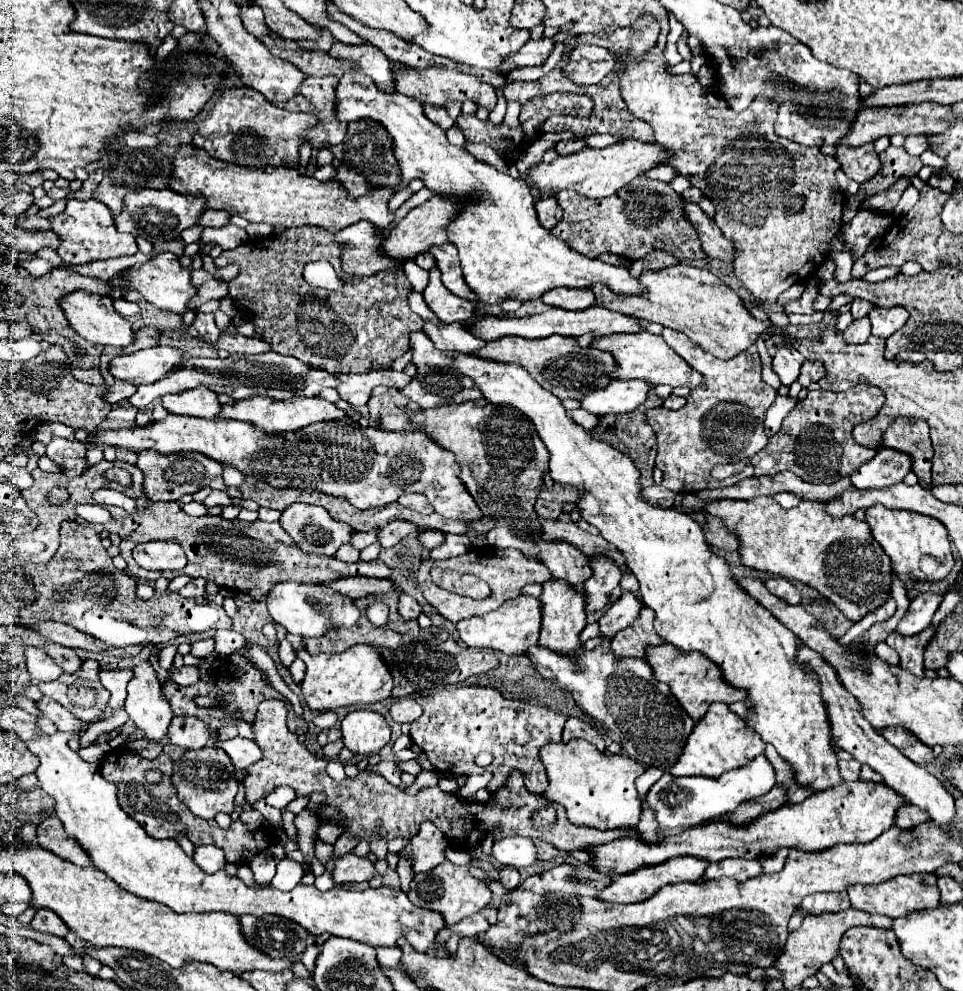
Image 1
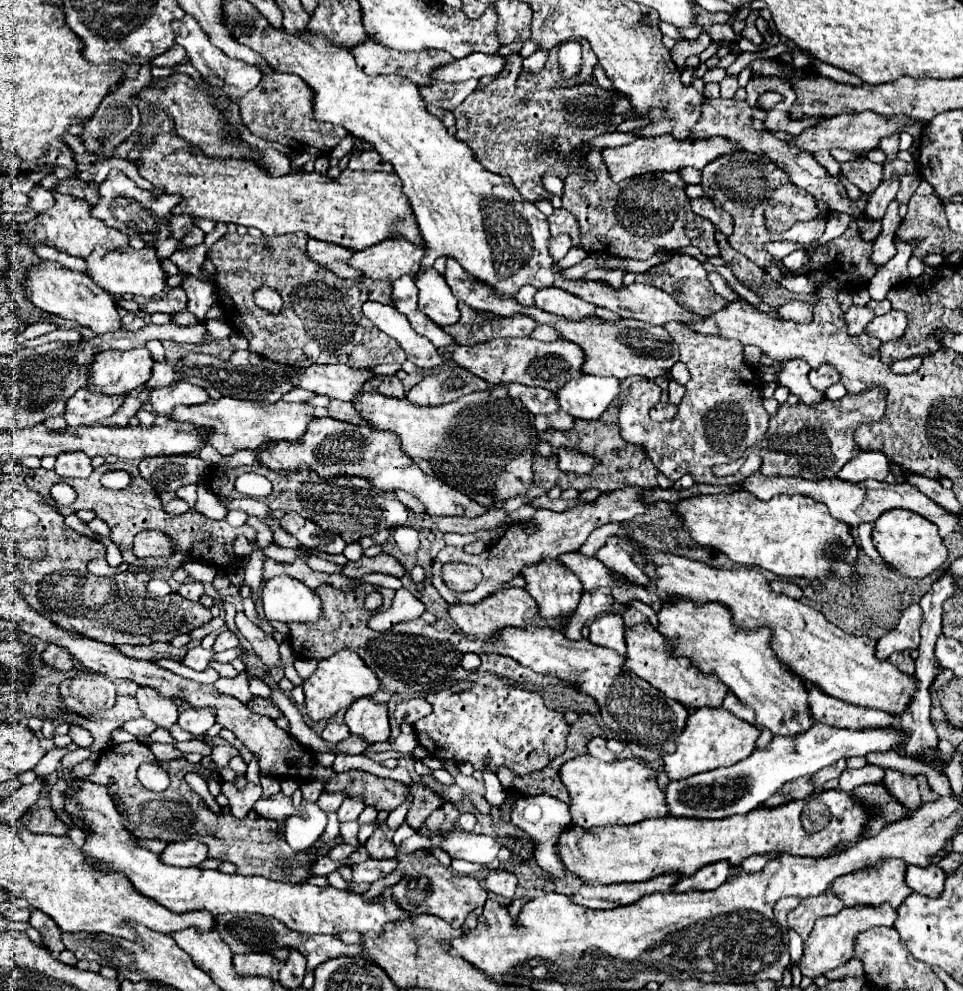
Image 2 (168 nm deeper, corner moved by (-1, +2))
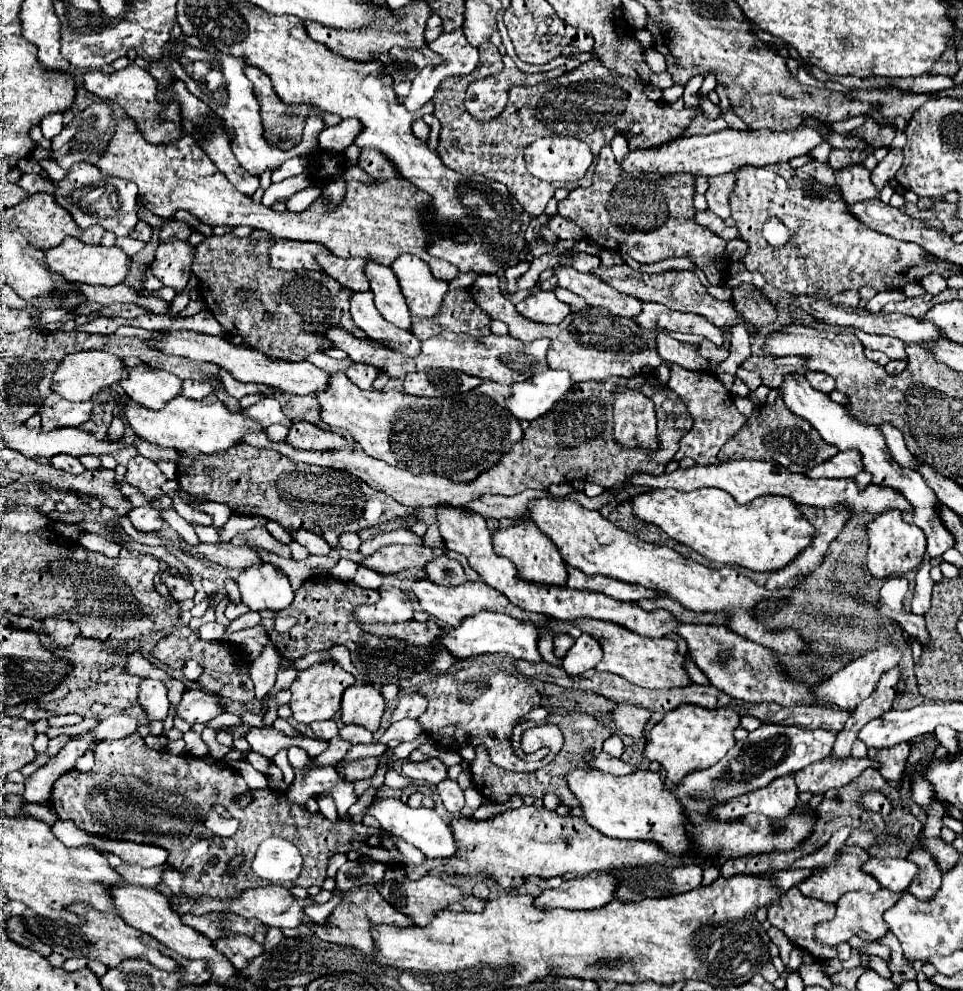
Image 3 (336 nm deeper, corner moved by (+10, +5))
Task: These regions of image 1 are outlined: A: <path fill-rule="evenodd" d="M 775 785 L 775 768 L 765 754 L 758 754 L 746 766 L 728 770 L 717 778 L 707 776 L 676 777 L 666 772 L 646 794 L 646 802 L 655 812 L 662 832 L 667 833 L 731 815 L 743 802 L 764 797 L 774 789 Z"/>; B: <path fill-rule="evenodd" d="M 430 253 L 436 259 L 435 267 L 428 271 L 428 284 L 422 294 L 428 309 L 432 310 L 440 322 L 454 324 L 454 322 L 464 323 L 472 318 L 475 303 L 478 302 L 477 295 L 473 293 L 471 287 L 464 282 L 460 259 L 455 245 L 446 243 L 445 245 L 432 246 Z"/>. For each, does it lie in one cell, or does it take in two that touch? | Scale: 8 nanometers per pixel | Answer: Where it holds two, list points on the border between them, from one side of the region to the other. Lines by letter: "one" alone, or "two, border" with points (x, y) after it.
A: one
B: two, border (435, 267), (439, 270), (442, 283), (452, 293), (474, 303)

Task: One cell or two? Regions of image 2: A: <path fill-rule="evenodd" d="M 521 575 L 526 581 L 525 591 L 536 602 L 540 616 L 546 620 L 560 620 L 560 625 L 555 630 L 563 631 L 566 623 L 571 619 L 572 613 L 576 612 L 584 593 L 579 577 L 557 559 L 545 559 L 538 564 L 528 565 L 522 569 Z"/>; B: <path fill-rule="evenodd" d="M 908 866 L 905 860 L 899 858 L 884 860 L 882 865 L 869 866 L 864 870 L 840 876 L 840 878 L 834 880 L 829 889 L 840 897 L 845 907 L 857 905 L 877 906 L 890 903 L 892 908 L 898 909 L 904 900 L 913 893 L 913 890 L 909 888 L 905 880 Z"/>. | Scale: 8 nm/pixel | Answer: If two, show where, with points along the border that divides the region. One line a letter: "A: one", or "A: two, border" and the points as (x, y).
A: one
B: one

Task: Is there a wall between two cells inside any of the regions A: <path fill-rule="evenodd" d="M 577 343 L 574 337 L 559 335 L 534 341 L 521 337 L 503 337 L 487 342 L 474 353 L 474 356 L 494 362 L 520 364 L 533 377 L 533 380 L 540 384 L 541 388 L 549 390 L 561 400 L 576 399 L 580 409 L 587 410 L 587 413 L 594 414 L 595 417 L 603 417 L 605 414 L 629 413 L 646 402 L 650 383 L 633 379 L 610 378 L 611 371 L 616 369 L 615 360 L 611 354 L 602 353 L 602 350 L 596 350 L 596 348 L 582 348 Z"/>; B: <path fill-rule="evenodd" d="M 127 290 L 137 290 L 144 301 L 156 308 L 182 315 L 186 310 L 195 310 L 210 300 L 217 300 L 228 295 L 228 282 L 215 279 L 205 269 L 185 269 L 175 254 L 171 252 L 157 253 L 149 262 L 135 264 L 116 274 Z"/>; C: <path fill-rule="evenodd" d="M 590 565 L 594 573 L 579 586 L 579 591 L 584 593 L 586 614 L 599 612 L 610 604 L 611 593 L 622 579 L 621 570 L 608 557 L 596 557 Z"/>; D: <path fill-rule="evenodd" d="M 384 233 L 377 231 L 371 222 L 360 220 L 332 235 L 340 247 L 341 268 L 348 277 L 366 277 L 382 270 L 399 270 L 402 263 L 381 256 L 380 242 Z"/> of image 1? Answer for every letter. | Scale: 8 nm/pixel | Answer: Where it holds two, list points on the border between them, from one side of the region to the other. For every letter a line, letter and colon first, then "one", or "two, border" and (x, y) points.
A: two, border (612, 380), (604, 386), (589, 390), (577, 400)
B: two, border (191, 271), (190, 283), (195, 290), (195, 295), (187, 303), (188, 308)
C: one
D: one

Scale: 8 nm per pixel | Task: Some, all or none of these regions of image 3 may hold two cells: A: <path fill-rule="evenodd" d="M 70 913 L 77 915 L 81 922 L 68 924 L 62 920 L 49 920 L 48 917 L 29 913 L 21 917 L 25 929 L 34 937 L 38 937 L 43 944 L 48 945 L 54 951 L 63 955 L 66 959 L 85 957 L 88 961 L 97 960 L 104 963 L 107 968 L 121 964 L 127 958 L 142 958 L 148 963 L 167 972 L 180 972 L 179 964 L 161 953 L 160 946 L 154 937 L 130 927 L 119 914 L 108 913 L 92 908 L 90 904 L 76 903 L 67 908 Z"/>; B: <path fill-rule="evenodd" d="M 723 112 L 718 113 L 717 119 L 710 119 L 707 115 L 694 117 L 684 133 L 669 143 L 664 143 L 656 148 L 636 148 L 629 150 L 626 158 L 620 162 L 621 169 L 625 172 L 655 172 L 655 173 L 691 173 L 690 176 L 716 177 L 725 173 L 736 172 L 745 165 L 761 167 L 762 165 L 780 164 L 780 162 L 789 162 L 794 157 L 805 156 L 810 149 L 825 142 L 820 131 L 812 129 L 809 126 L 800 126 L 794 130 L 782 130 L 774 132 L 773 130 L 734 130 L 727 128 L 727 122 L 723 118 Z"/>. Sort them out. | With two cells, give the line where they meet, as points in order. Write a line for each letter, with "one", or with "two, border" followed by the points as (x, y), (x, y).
A: one
B: two, border (727, 128), (708, 134), (678, 137)

